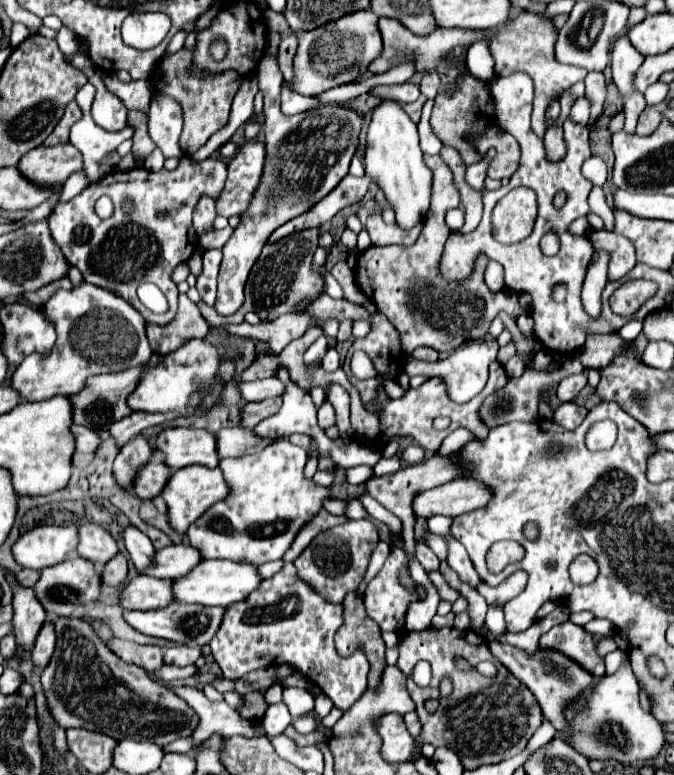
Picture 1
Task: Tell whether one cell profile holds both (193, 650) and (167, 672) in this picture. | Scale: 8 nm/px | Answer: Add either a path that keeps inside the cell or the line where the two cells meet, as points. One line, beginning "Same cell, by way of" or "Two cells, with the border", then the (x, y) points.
Two cells, with the border (164, 664), (184, 668), (186, 666), (192, 666), (195, 664)

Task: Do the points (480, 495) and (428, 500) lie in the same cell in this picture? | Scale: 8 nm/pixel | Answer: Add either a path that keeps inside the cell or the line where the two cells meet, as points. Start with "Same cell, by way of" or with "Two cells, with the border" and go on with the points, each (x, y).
Same cell, by way of (454, 493)

